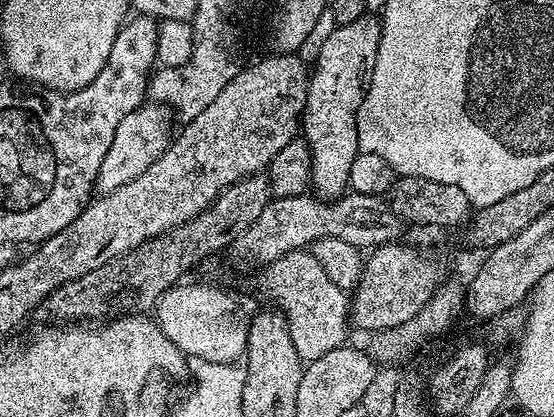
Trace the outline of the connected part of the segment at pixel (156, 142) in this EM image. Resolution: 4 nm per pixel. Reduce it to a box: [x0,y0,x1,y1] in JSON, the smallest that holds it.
[97,101,173,192]

